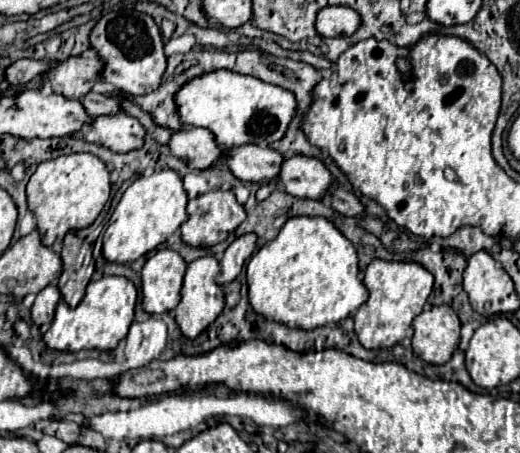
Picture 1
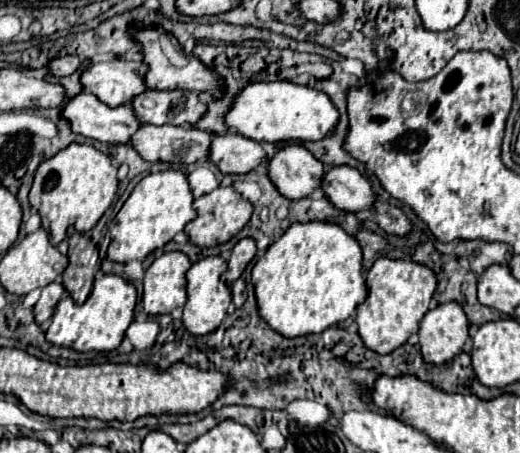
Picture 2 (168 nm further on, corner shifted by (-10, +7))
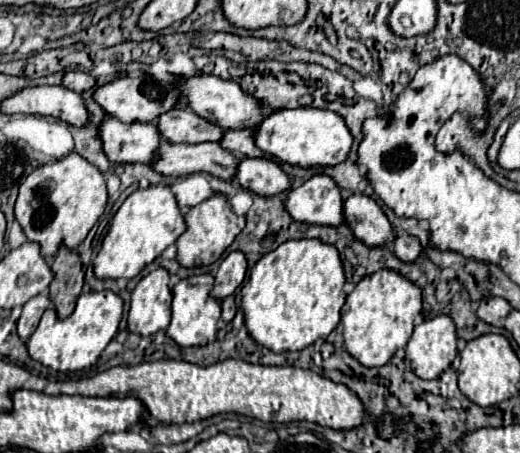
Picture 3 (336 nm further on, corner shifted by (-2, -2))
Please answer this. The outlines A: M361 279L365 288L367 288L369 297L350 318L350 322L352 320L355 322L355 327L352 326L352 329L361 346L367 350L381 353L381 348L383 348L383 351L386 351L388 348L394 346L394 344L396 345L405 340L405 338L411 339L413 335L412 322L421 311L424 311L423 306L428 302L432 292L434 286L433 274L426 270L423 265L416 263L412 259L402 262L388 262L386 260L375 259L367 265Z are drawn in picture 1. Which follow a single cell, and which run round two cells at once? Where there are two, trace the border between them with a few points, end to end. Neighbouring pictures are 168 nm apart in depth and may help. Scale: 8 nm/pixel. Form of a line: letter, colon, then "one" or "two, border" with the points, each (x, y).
A: one

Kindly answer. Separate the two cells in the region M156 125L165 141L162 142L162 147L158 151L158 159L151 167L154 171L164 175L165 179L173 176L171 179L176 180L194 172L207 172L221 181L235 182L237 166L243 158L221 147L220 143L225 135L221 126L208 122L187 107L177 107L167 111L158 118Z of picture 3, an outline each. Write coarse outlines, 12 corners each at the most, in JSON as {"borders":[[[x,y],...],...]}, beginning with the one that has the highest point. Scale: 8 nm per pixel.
{"borders":[[[187,107],[158,118],[164,140],[222,142],[225,131]],[[162,142],[152,169],[235,182],[242,157],[218,142]]]}

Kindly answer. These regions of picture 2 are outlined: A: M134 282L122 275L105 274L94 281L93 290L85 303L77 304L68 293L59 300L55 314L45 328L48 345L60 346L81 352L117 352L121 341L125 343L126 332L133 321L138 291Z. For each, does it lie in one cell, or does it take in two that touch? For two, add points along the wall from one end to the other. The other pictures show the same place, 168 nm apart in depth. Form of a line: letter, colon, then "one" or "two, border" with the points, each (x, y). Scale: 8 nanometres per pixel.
A: one

